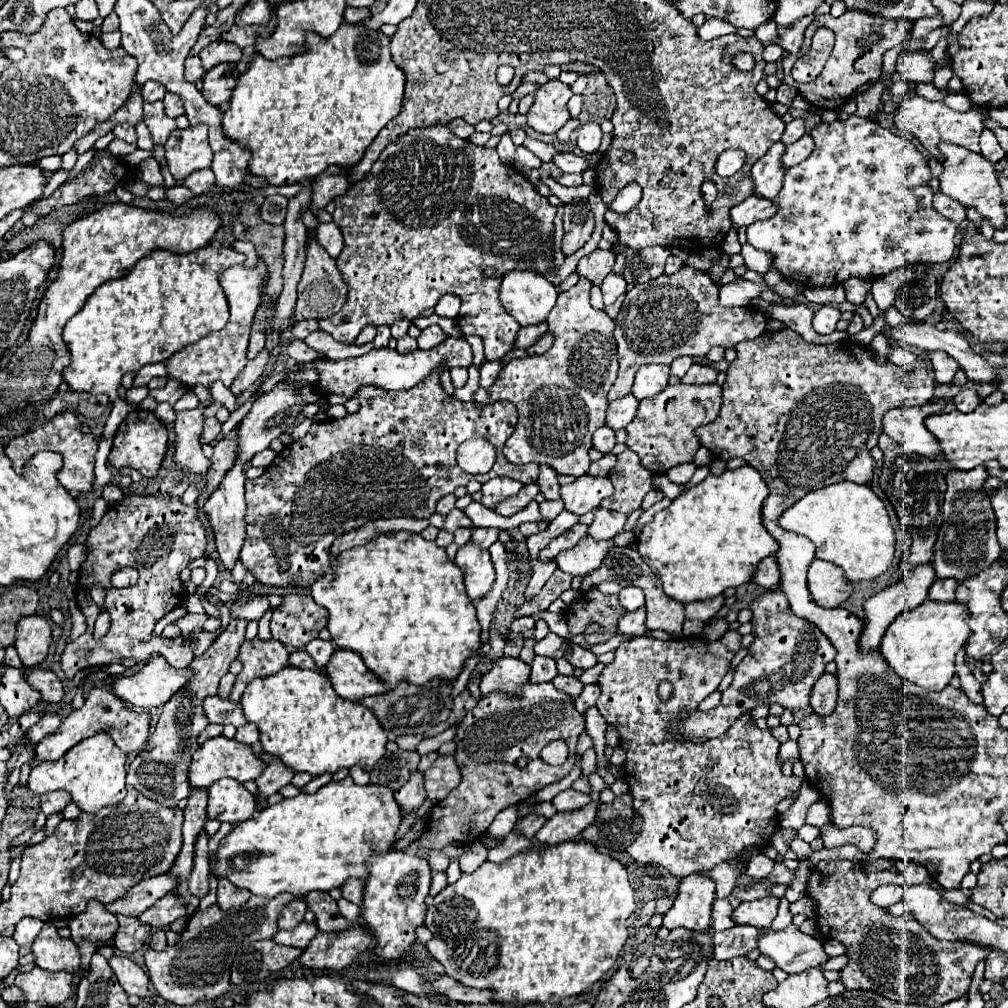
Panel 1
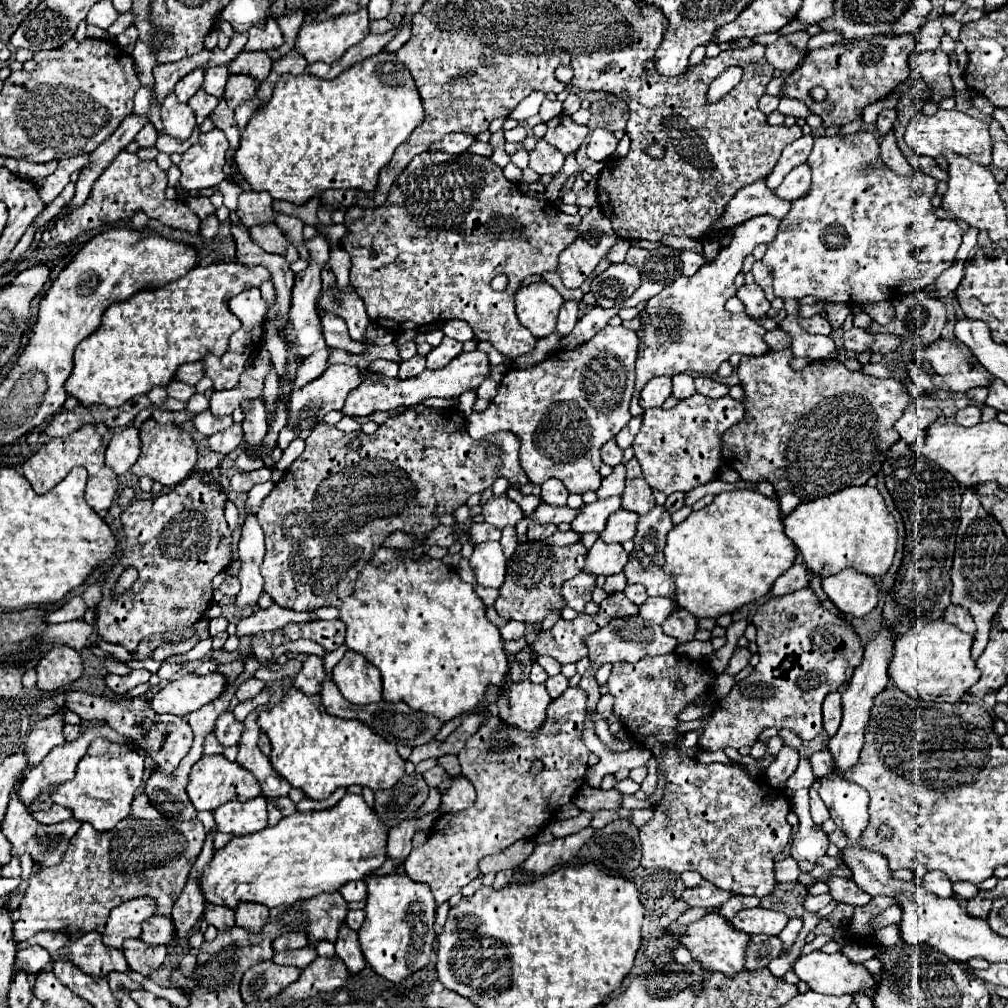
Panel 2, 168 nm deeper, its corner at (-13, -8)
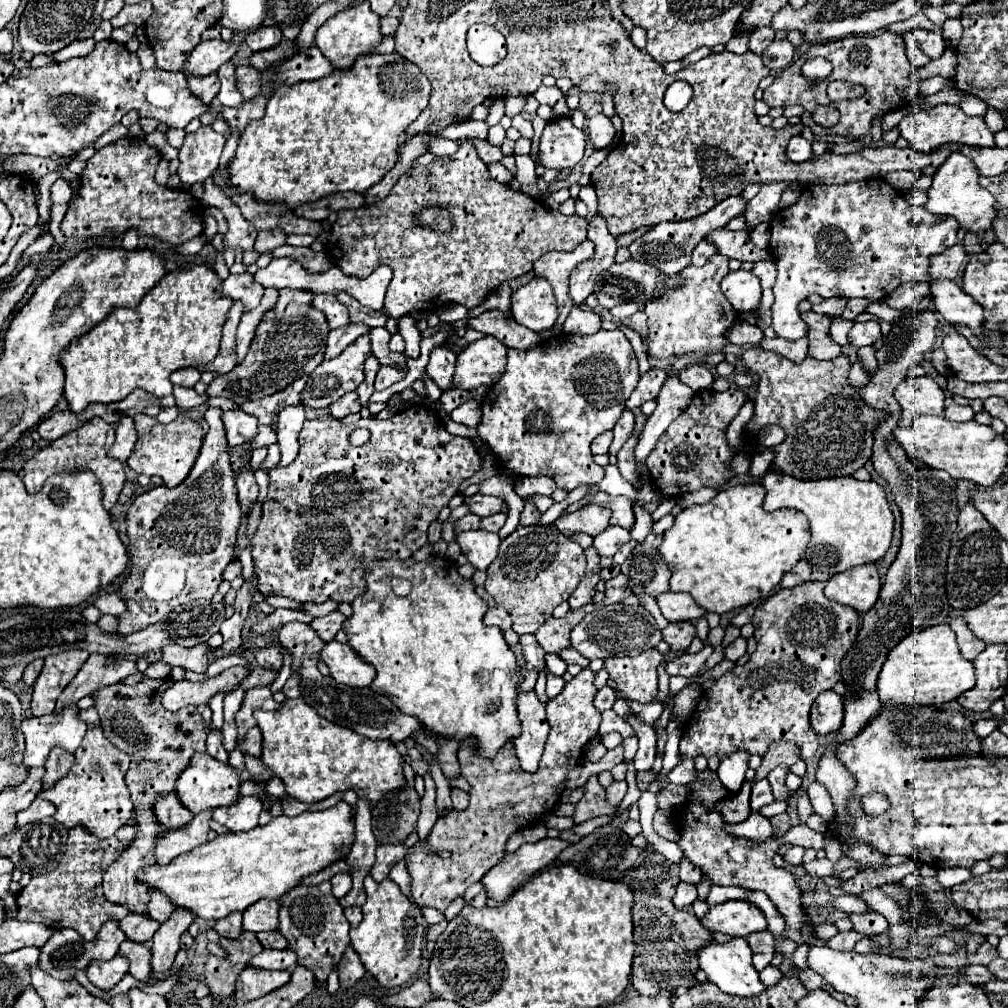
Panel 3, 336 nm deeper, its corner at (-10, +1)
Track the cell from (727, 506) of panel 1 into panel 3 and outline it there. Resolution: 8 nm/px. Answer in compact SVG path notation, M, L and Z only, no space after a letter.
M761 484L733 486L719 492L711 502L685 508L681 510L681 514L675 516L673 526L663 534L663 542L659 546L659 554L673 574L671 592L687 592L707 612L725 614L769 596L769 592L779 586L781 576L787 574L803 558L811 532L807 518L799 510L783 508L775 512L765 512L765 494L767 490Z

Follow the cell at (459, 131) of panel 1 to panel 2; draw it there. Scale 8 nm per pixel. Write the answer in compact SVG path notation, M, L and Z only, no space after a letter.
M450 133L448 137L444 137L442 141L438 141L438 145L432 145L430 151L446 151L446 153L464 153L470 149L470 145L474 145L474 137L470 137L468 133Z

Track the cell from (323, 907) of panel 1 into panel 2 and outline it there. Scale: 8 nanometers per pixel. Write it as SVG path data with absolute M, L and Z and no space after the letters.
M342 923L340 929L338 929L336 955L342 957L342 961L346 963L346 967L352 973L362 971L364 965L366 965L364 955L362 955L362 947L360 947L360 941L358 941L358 931L350 929L346 923Z

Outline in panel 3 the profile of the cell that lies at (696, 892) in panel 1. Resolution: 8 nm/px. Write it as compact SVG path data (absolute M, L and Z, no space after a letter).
M733 938L727 944L713 942L705 948L701 948L699 950L699 964L701 964L701 970L707 974L707 978L715 986L719 986L721 992L735 994L735 996L759 996L761 992L767 990L767 986L759 980L759 972L753 968L751 956L753 956L753 952L751 952L747 940L745 938Z

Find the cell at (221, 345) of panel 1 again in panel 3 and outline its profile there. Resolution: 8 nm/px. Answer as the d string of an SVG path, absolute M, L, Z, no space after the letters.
M237 274L237 276L229 276L221 286L219 290L227 296L231 296L233 300L241 300L245 310L251 310L255 306L259 306L261 298L263 298L263 292L265 288L261 284L257 284L253 280L253 274Z

